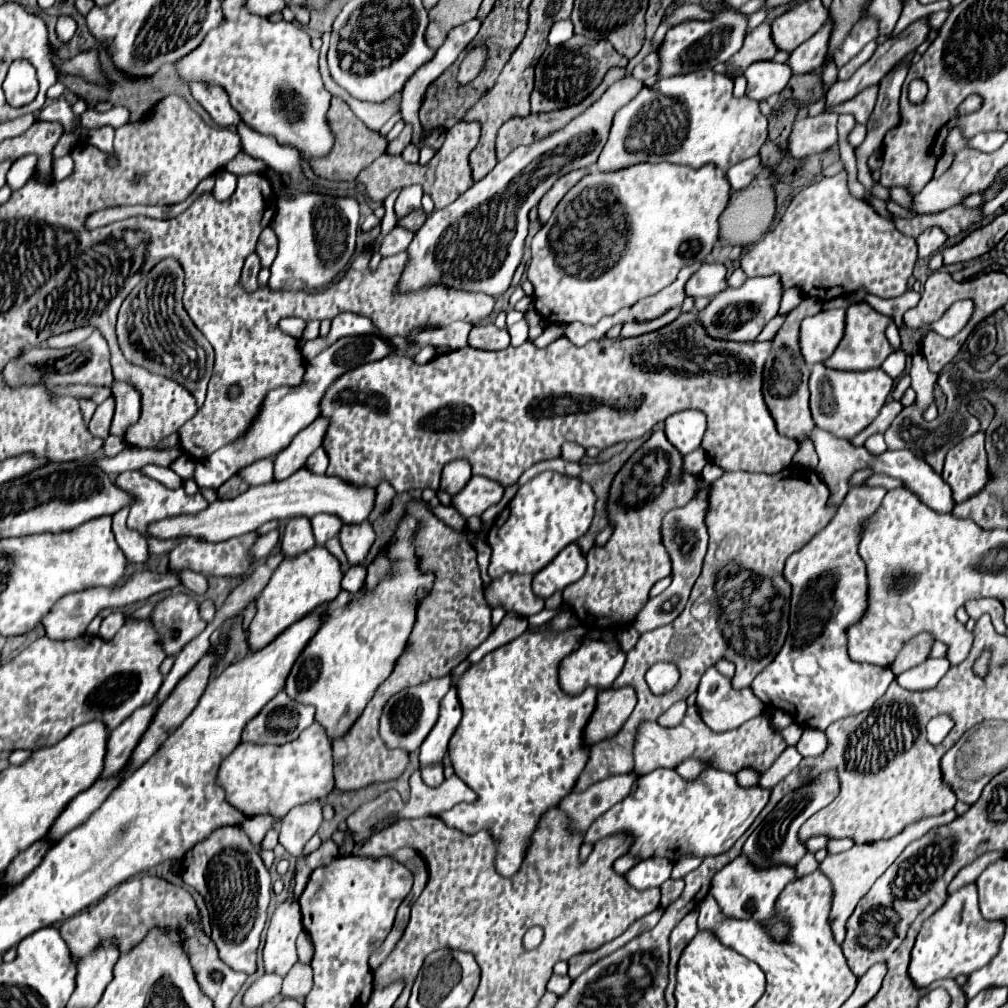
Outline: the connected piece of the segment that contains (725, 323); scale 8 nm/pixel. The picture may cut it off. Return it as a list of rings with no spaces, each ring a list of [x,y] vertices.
[[[775,276],[747,278],[741,288],[727,288],[711,298],[711,302],[697,314],[697,320],[705,328],[707,336],[715,340],[733,340],[733,342],[749,342],[759,336],[763,326],[775,318],[781,302],[781,284],[777,284]]]

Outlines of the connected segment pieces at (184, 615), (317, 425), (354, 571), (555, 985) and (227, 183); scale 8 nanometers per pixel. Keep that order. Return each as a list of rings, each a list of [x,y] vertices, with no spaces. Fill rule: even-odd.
[[[175,594],[161,600],[151,618],[157,634],[161,636],[163,650],[171,656],[179,654],[183,646],[199,636],[207,626],[199,616],[199,602],[191,594]]]
[[[317,418],[317,420],[313,420],[313,424],[303,428],[291,440],[291,444],[285,450],[281,450],[273,458],[273,462],[275,462],[275,480],[285,480],[293,472],[297,472],[305,464],[309,454],[315,452],[321,446],[321,436],[325,436],[325,420]]]
[[[351,566],[343,576],[341,588],[347,590],[349,594],[357,594],[365,582],[365,574],[367,574],[367,570],[363,566]]]
[[[553,974],[551,982],[547,984],[547,990],[553,992],[553,994],[557,994],[557,996],[563,996],[569,990],[569,986],[571,986],[571,978],[569,976],[557,976],[557,974]]]
[[[219,170],[217,174],[215,174],[215,188],[213,188],[213,196],[217,198],[217,200],[227,200],[231,194],[233,194],[233,190],[235,190],[235,186],[237,186],[237,178],[233,176],[233,174],[229,174],[229,172],[225,172],[225,170]]]

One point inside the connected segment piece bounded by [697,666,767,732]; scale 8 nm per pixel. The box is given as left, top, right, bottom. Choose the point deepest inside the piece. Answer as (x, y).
(723, 708)

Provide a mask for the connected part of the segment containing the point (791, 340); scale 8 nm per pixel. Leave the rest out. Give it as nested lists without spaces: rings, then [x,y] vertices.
[[[803,298],[803,302],[793,312],[789,312],[783,326],[775,334],[771,354],[765,360],[765,368],[763,368],[763,398],[765,398],[765,404],[775,420],[777,432],[781,432],[783,436],[789,436],[798,442],[799,448],[793,457],[792,464],[809,470],[815,470],[818,457],[813,443],[807,438],[811,430],[815,428],[815,424],[813,424],[813,418],[809,412],[809,388],[807,388],[809,368],[799,352],[799,326],[801,326],[803,318],[807,318],[809,314],[817,314],[821,310],[823,310],[821,302]]]

